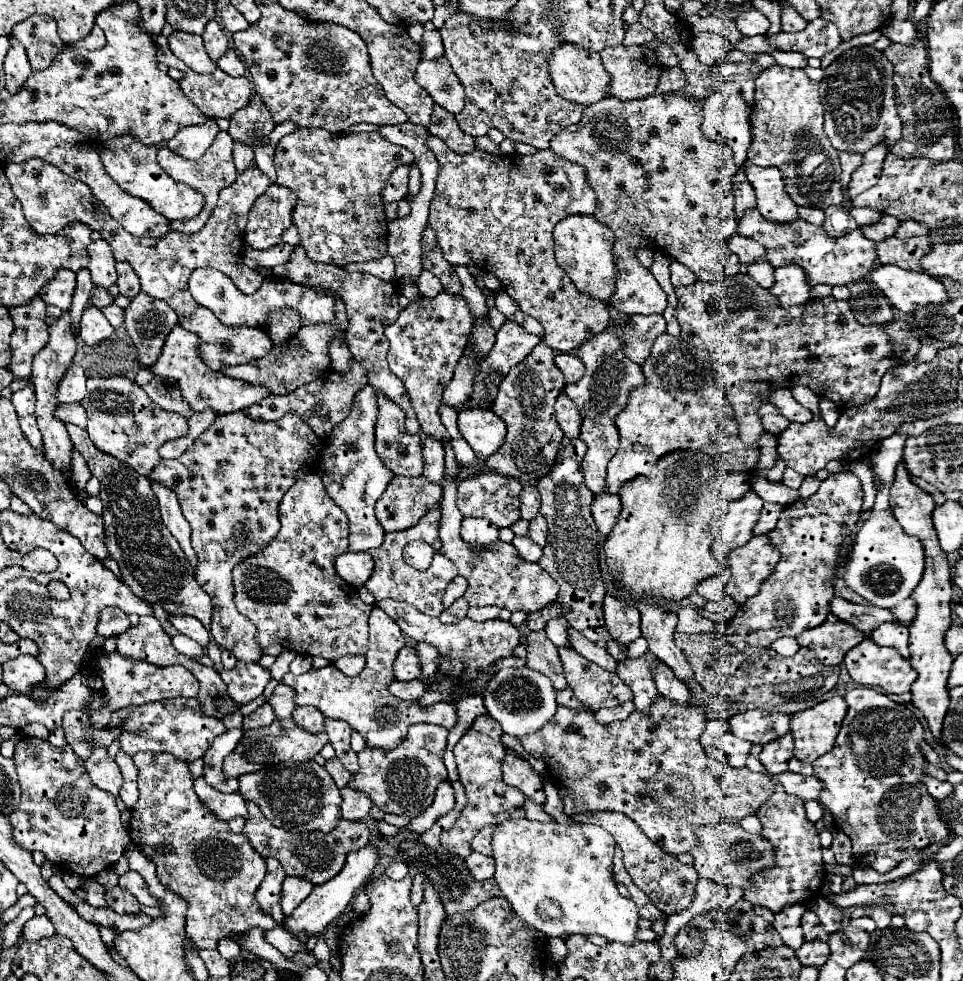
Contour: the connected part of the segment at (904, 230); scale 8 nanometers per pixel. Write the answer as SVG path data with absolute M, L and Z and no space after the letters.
M903 221L901 229L897 231L899 239L907 239L907 237L915 237L915 235L927 235L929 227L925 227L925 223L917 223L917 221Z

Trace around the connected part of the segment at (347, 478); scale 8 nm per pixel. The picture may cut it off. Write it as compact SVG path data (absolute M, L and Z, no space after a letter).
M371 385L357 391L353 407L347 419L336 425L319 459L317 473L325 485L327 495L345 511L351 527L349 551L369 551L383 543L383 527L375 519L375 503L387 489L393 473L381 463L375 453L375 421L377 421L377 399Z

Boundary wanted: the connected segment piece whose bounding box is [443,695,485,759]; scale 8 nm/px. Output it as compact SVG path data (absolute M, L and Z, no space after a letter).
M481 695L461 697L455 707L457 707L457 723L455 723L453 729L449 729L447 749L445 749L445 757L443 757L443 759L455 759L455 757L453 757L453 747L455 747L455 743L465 735L467 727L473 725L475 717L485 713L485 705L483 705L483 697L481 697Z

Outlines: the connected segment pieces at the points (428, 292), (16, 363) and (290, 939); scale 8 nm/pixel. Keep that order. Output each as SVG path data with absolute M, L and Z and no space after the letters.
M423 271L423 275L415 283L419 287L421 297L435 297L435 295L439 295L443 291L441 281L433 273L429 273L429 271Z
M37 295L25 305L11 307L11 319L15 323L15 331L11 335L11 351L13 361L9 371L15 379L29 379L31 361L37 351L41 351L49 341L49 331L45 323L45 303Z
M277 925L271 931L263 931L263 939L267 943L271 943L275 949L279 949L287 959L291 959L295 953L305 949L305 945L301 941L297 941L293 935L289 935L289 931L285 931L285 927L281 927L281 925Z

